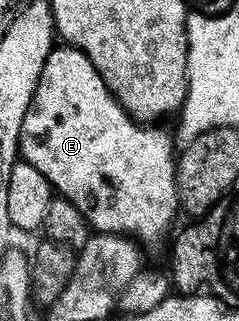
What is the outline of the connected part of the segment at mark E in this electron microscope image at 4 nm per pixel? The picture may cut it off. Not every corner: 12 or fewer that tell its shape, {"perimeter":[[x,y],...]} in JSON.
{"perimeter":[[53,47],[18,152],[89,229],[158,243],[173,133]]}

